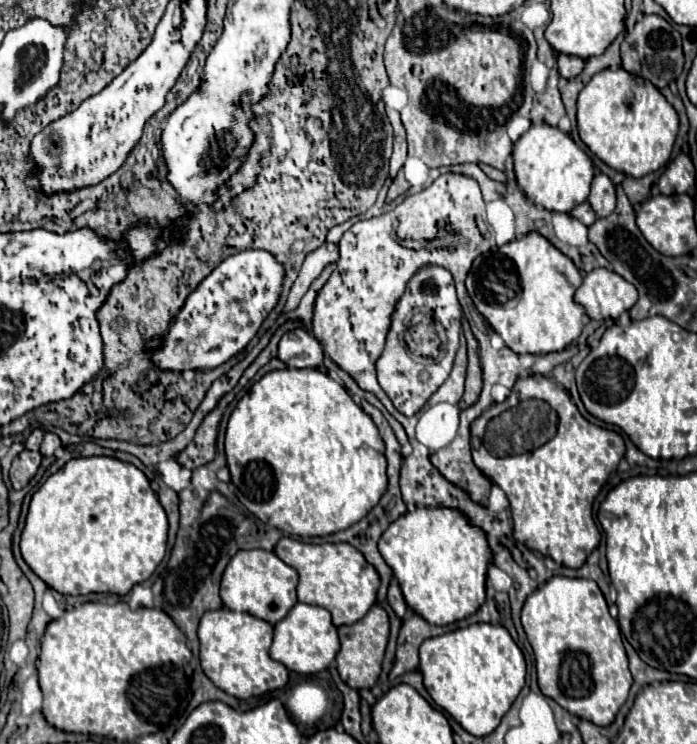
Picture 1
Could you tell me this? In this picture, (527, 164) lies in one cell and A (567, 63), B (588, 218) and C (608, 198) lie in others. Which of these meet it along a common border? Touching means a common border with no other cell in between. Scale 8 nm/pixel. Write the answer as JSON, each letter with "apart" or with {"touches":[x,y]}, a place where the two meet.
{"A":"apart","B":{"touches":[577,205]},"C":{"touches":[590,185]}}

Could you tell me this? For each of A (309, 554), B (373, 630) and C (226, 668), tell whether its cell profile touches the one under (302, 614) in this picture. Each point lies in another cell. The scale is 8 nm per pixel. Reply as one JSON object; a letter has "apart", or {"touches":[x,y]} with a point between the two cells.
{"A":{"touches":[321,607]},"B":{"touches":[339,644]},"C":{"touches":[272,657]}}

